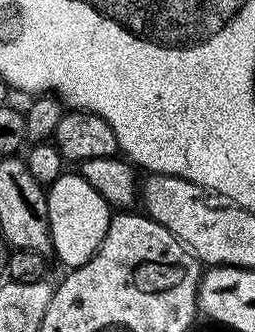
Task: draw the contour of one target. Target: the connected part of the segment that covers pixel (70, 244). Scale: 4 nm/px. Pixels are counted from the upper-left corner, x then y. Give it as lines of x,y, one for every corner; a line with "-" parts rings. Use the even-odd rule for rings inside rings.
66,174
47,188
47,214
51,226
53,256
61,259
66,269
83,266
99,250
109,229
111,205
80,174

